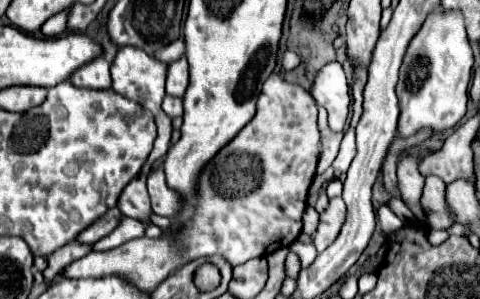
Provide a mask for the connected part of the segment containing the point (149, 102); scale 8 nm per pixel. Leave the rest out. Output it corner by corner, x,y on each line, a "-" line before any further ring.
121,47
111,63
111,77
113,77
113,91
121,93
123,97
129,97
131,101
137,101
139,105
145,105
147,111
151,111
155,125
157,125
157,139
153,145
153,151
149,155
149,159
145,161
141,175
147,175
153,167
153,163
157,159
161,159
167,149
169,149
169,139
171,139
171,119
161,109
163,97
165,97
165,79
167,79
167,63
157,61
153,55
141,51
141,49
133,49
133,47

